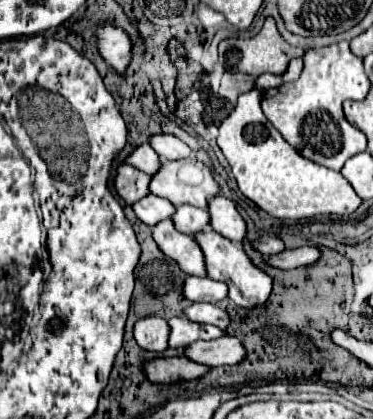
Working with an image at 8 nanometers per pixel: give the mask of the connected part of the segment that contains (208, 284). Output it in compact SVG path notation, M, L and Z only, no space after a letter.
M187 276L183 282L183 296L191 302L209 302L209 300L225 300L227 298L227 286L223 282L211 280L207 276Z

